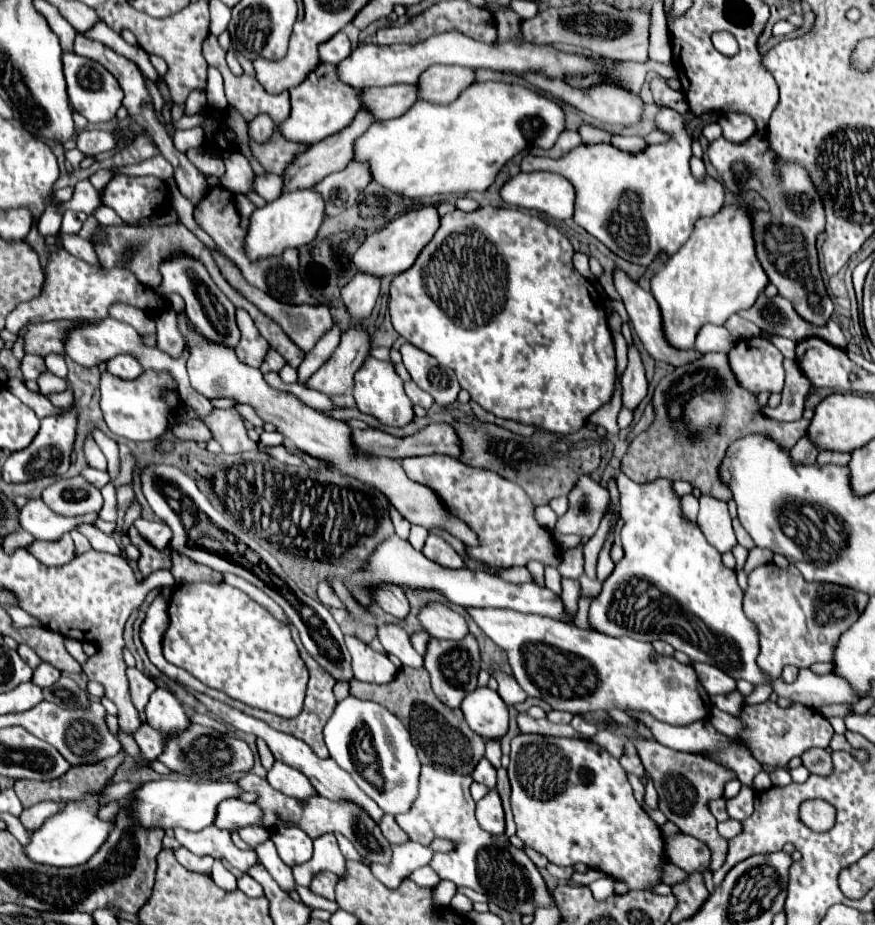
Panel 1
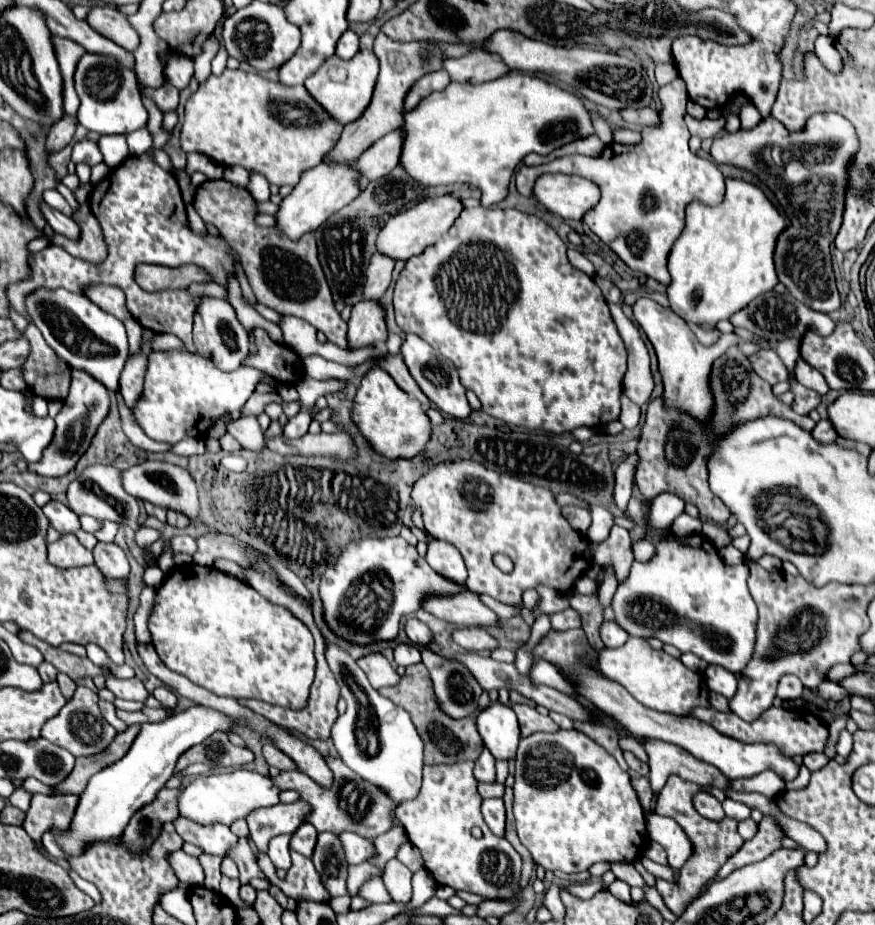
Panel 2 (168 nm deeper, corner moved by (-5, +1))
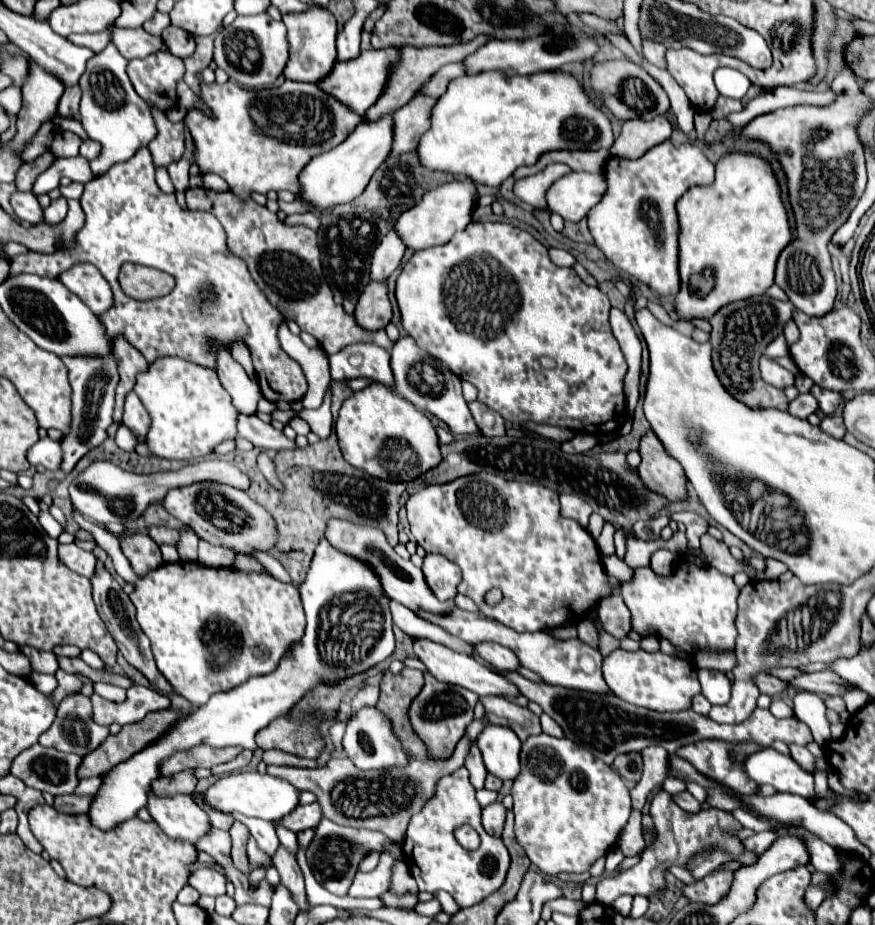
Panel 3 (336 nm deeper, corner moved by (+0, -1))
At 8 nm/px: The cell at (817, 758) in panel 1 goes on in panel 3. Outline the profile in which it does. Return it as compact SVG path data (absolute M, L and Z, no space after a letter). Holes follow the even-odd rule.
M793 744L793 746L789 746L789 750L791 750L791 756L799 762L799 766L803 766L803 768L809 770L809 772L813 772L813 762L815 762L815 758L811 756L811 752L809 752L805 746Z

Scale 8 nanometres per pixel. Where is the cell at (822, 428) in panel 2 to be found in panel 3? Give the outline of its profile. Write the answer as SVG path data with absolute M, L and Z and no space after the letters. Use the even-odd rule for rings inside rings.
M833 414L833 416L825 416L821 422L821 430L833 438L843 438L845 436L845 424L841 414Z

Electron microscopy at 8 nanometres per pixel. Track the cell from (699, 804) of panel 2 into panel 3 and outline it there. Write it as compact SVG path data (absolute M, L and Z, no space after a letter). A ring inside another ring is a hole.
M689 792L675 794L673 800L675 800L675 804L677 804L679 808L683 808L685 812L699 812L699 810L701 810L701 804L699 804L699 802L689 794Z

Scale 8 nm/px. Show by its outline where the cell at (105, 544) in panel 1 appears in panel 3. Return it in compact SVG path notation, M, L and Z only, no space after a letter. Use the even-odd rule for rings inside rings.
M99 562L99 574L95 574L95 578L91 580L93 584L93 600L95 600L95 606L97 606L97 612L101 616L101 620L105 622L111 638L115 640L119 652L123 654L123 658L135 666L139 672L145 674L145 678L157 686L161 692L173 692L171 690L171 684L163 678L163 674L159 674L157 666L155 666L155 660L153 660L153 652L151 652L151 644L149 644L149 638L143 634L143 630L139 630L139 624L135 620L135 606L131 604L129 596L123 592L123 588L117 584L117 580L105 570L105 566Z

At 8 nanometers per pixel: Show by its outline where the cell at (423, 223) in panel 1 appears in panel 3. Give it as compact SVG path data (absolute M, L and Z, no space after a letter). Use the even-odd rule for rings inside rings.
M465 178L465 180L453 180L449 184L437 186L429 190L427 194L423 194L421 204L409 208L407 212L399 216L395 230L399 230L399 236L413 250L423 250L435 244L445 244L449 242L449 238L453 238L455 232L461 232L471 222L475 200L477 200L477 188L473 180Z

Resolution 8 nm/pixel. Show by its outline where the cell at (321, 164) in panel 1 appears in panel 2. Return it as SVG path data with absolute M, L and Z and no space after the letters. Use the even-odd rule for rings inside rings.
M380 32L374 40L374 54L378 56L380 60L380 76L378 76L378 82L376 82L376 88L374 88L374 96L372 96L372 102L370 106L364 110L364 114L354 120L352 124L346 124L344 130L342 130L342 136L340 140L336 142L336 146L332 148L332 152L326 154L326 160L328 162L336 162L336 164L350 164L354 160L360 158L360 154L370 148L376 140L380 140L382 136L386 136L388 132L392 130L398 130L400 128L400 120L402 120L402 100L408 92L408 88L420 78L424 76L426 72L432 72L432 70L440 70L442 68L442 58L434 52L432 60L426 64L420 60L420 54L422 50L428 46L428 42L420 42L420 44L400 44L400 42L394 42L390 40L384 32Z

